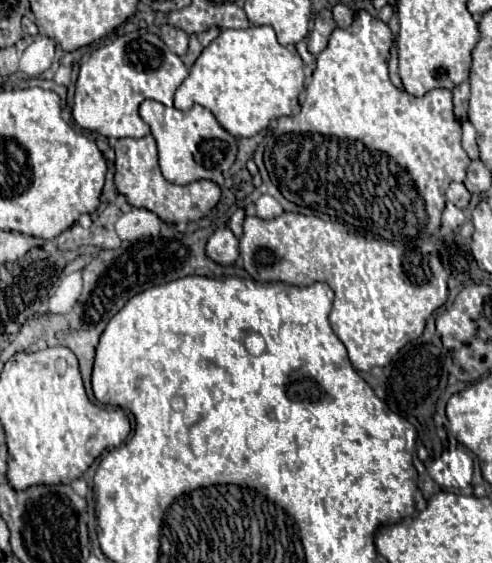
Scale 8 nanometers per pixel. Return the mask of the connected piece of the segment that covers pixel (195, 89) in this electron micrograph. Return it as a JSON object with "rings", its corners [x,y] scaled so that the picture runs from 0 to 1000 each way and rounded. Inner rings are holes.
{"rings":[[[510,46],[502,53],[449,53],[445,64],[409,92],[384,135],[360,156],[356,192],[380,195],[392,185],[409,185],[433,199],[441,217],[465,238],[482,245],[506,245],[543,227],[555,210],[587,206],[604,188],[604,174],[616,163],[616,156],[620,156],[620,131],[612,99],[598,89],[591,92],[579,82],[571,82],[551,46]]]}

